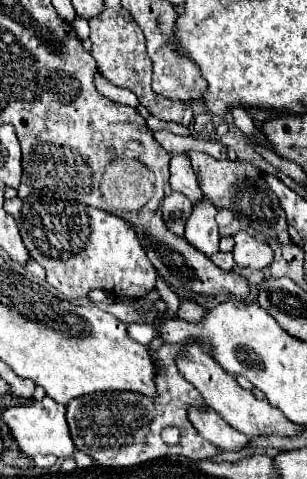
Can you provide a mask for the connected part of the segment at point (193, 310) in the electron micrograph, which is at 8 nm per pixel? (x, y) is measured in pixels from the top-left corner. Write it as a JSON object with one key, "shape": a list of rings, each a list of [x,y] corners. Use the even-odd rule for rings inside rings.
{"shape":[[[180,300],[180,308],[178,308],[178,316],[180,316],[180,318],[190,320],[190,322],[192,322],[192,320],[198,322],[204,314],[204,308],[198,306],[196,302],[192,302],[192,300]]]}

